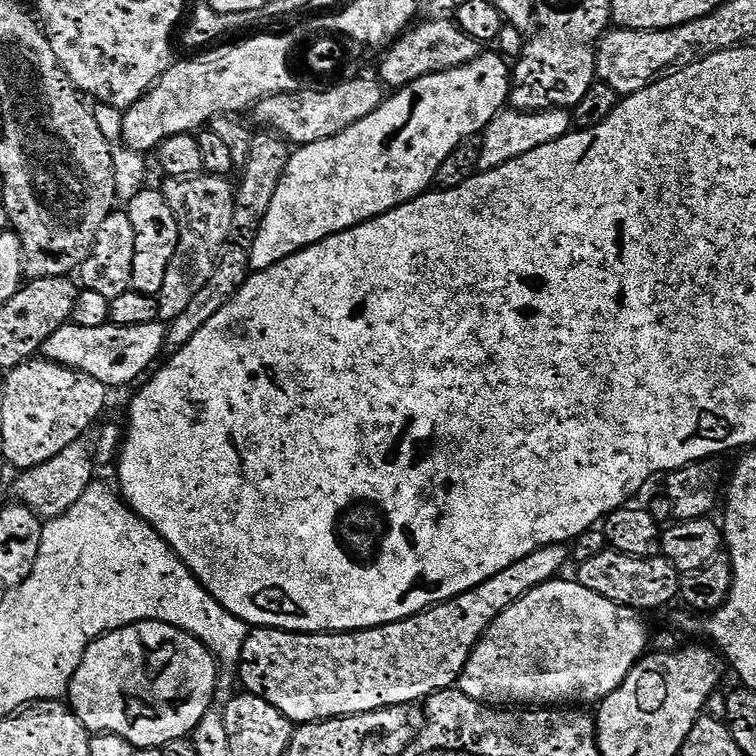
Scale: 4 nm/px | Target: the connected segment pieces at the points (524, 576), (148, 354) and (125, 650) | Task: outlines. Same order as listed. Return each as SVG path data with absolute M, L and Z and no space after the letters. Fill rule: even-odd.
M551 544L534 550L534 554L526 554L526 558L494 574L494 578L447 600L445 604L433 604L416 616L377 628L364 628L360 632L313 634L253 627L246 638L246 646L242 646L238 675L251 695L270 702L270 706L277 708L296 726L333 720L336 716L357 716L379 708L398 706L402 702L415 704L423 701L444 688L453 687L459 681L481 636L507 608L514 606L514 602L518 602L530 590L542 586L547 580L557 579L563 573L560 571L568 560L568 550L568 544Z
M69 322L50 334L50 338L44 343L42 356L53 364L84 372L90 378L115 390L138 379L148 367L151 369L157 363L155 360L159 358L163 348L166 348L166 328L160 322L125 328L111 322L101 328L87 328Z
M139 620L137 624L131 624L125 628L107 632L105 636L99 636L88 647L86 654L82 658L82 662L78 666L78 670L74 670L74 678L68 683L66 700L89 733L120 736L126 742L130 742L133 749L136 750L141 748L163 749L165 747L164 744L172 744L175 740L182 739L183 736L185 738L191 737L197 731L198 722L206 720L208 707L212 704L212 695L216 692L216 672L218 673L216 660L201 640L194 638L189 632L182 631L181 628L170 626L166 622Z

